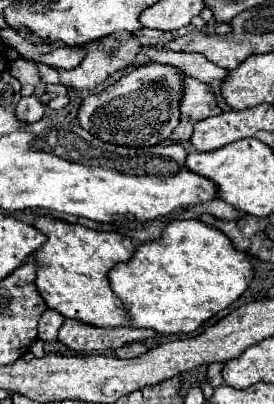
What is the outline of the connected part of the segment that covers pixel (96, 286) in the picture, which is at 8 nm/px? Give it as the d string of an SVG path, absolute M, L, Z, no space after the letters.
M36 216L34 226L48 236L48 242L32 254L32 258L40 264L36 286L48 308L60 312L64 318L92 324L96 328L130 326L128 310L112 292L108 272L112 266L128 262L136 252L136 244L116 232L96 232L80 224L54 220L50 216Z

